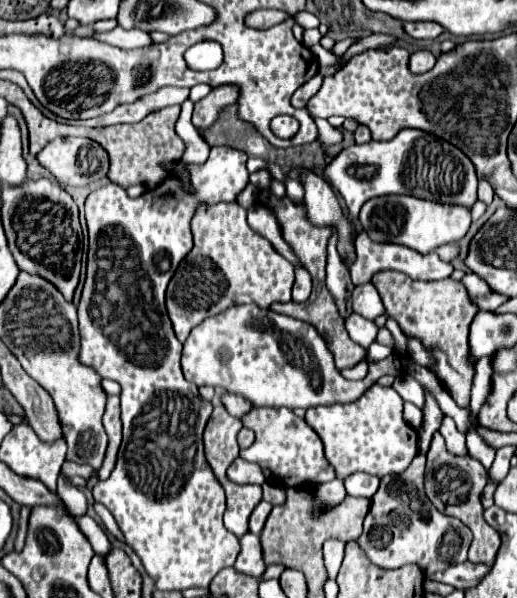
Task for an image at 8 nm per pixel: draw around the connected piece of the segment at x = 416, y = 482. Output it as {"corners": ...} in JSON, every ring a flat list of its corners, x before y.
{"corners":[[416,456,402,474,384,476,380,480,380,488,364,520,364,532,356,542,364,548,368,560,380,568,416,564,428,576,456,562,464,562,472,532,458,518,438,512,428,500,424,494,424,456]]}

